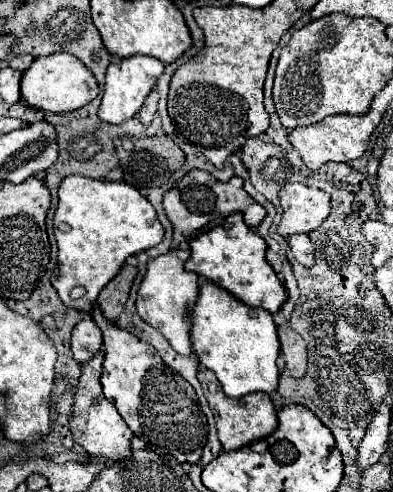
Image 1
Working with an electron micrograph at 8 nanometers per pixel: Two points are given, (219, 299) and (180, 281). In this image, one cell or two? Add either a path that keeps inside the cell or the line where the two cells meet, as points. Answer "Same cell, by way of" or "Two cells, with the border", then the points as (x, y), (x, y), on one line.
Two cells, with the border (194, 353), (193, 341), (190, 339), (190, 329), (192, 328), (193, 323), (193, 308), (194, 305), (197, 304), (198, 300), (200, 282)

